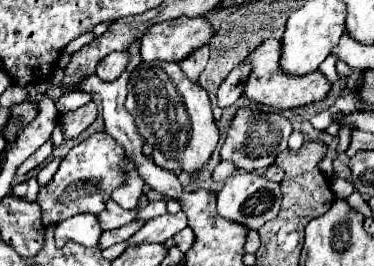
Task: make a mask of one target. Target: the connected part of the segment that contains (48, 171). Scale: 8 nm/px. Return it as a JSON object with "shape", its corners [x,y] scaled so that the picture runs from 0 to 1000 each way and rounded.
{"shape":[[[136,594],[136,602],[131,602],[131,609],[104,639],[99,677],[104,677],[104,692],[110,692],[110,699],[120,699],[120,692],[142,669],[142,654],[147,654],[147,647],[152,647],[152,632],[158,632],[158,609],[163,609],[158,594]]]}

